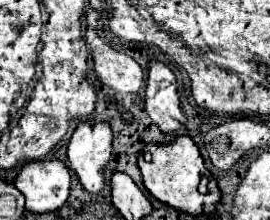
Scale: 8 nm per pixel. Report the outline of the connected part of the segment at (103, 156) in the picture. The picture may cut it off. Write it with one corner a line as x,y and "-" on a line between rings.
86,121
80,123
68,143
68,161
72,171
78,175
78,181
88,193
102,193
106,187
106,169
112,159
112,131
108,123

